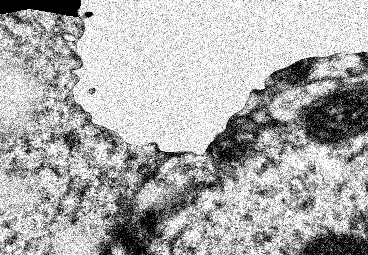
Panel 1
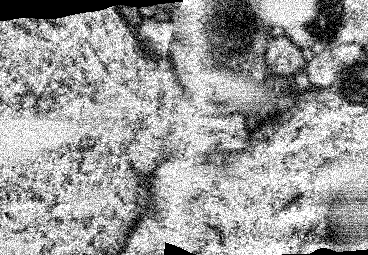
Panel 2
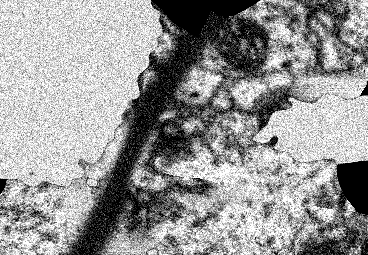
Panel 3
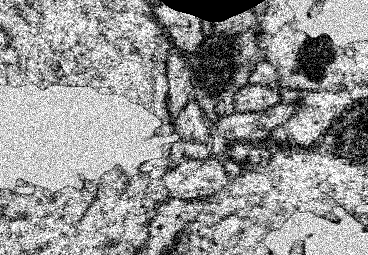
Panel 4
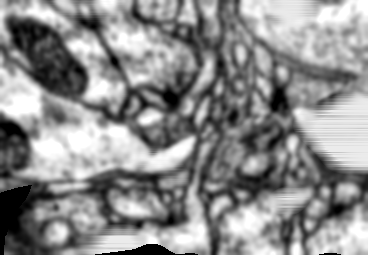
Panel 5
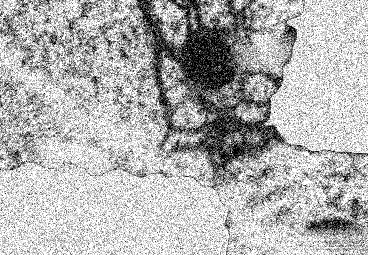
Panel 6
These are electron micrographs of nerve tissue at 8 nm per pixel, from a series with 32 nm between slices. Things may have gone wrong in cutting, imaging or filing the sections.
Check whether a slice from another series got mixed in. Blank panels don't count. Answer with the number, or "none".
5

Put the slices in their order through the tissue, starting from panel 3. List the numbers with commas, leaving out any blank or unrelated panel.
3, 1, 2, 6, 4

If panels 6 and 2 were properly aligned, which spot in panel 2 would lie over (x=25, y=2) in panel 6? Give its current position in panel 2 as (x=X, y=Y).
(x=28, y=44)

